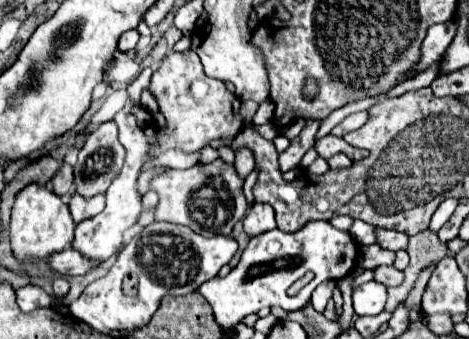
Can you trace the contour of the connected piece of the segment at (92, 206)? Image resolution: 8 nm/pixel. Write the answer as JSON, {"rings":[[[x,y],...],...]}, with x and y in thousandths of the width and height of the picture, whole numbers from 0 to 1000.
{"rings":[[[154,572],[154,596],[149,596],[149,631],[158,643],[158,655],[175,655],[188,643],[200,643],[205,631],[213,631],[222,619],[222,584],[226,578],[205,578],[196,590],[171,590],[171,578]]]}

